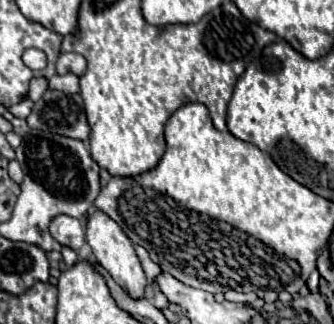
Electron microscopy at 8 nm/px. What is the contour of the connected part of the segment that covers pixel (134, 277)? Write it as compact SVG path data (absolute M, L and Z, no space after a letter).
M100 210L92 212L88 218L88 224L86 224L86 242L90 244L94 258L108 270L108 274L116 280L118 286L122 286L122 290L128 290L128 294L132 294L132 298L144 298L146 284L148 284L146 274L132 248L132 242L128 240L128 236L120 230L120 226L112 218L108 218Z

